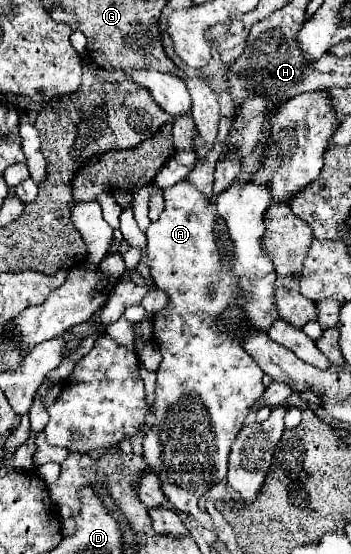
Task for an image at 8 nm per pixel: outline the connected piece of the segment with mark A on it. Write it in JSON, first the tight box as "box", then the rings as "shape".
{"box":[145,179,279,515],"shape":[[[181,179],[177,181],[173,187],[167,187],[163,189],[163,199],[165,199],[165,209],[163,213],[159,215],[159,219],[155,223],[151,223],[147,229],[145,229],[145,235],[147,235],[147,267],[149,267],[149,273],[151,273],[151,279],[153,283],[167,293],[169,301],[167,305],[157,311],[153,315],[153,341],[157,343],[157,347],[161,349],[161,355],[163,355],[163,361],[161,361],[161,367],[157,369],[157,389],[155,389],[155,419],[157,423],[153,425],[153,429],[145,435],[145,461],[147,465],[153,469],[153,473],[161,479],[161,487],[165,489],[165,497],[169,497],[169,503],[175,511],[179,513],[187,513],[187,515],[193,515],[199,511],[199,499],[205,491],[209,491],[215,483],[219,483],[221,479],[225,479],[225,469],[227,469],[227,457],[229,457],[229,445],[233,443],[233,437],[237,437],[239,429],[243,427],[243,421],[249,413],[249,409],[261,399],[265,387],[263,387],[263,371],[261,367],[253,361],[253,357],[241,347],[241,339],[233,333],[229,333],[225,329],[225,325],[221,325],[221,313],[227,309],[227,307],[241,307],[243,313],[245,313],[245,319],[243,319],[243,329],[249,331],[249,329],[255,329],[255,331],[263,331],[267,333],[271,323],[279,317],[277,313],[277,307],[275,307],[275,299],[273,299],[273,293],[275,293],[275,267],[273,267],[273,261],[269,261],[269,257],[265,255],[265,251],[261,249],[261,237],[265,235],[265,211],[267,207],[271,205],[269,201],[269,185],[249,185],[249,183],[243,183],[243,185],[231,185],[227,191],[219,193],[213,201],[207,201],[207,197],[197,191],[193,187],[191,181],[187,179]]]}

